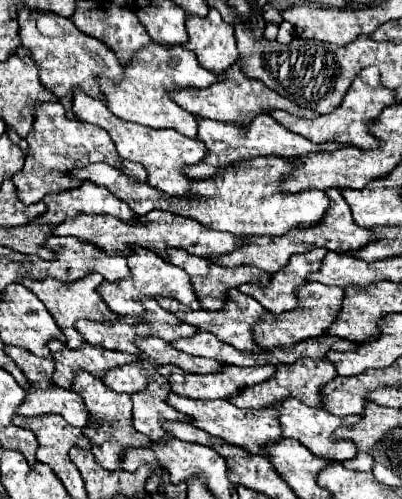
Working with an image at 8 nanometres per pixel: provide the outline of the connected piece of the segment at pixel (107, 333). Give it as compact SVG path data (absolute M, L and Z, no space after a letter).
M80 319L74 327L90 345L100 345L100 347L110 349L110 351L124 351L124 353L138 355L138 349L132 341L140 333L136 331L134 325L120 323L120 321L116 321L116 323L108 323L108 321L96 323L96 321Z

